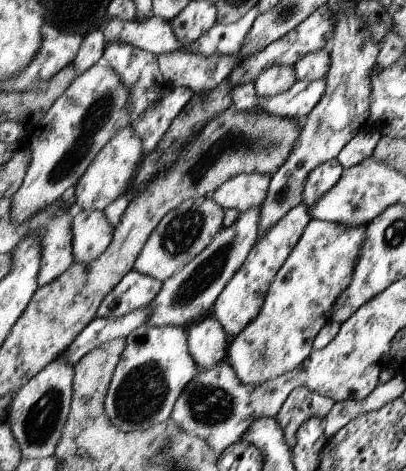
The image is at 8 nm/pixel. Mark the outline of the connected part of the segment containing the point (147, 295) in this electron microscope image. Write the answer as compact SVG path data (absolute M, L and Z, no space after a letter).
M133 269L100 304L96 318L121 318L131 311L146 307L158 297L162 287L160 280Z

